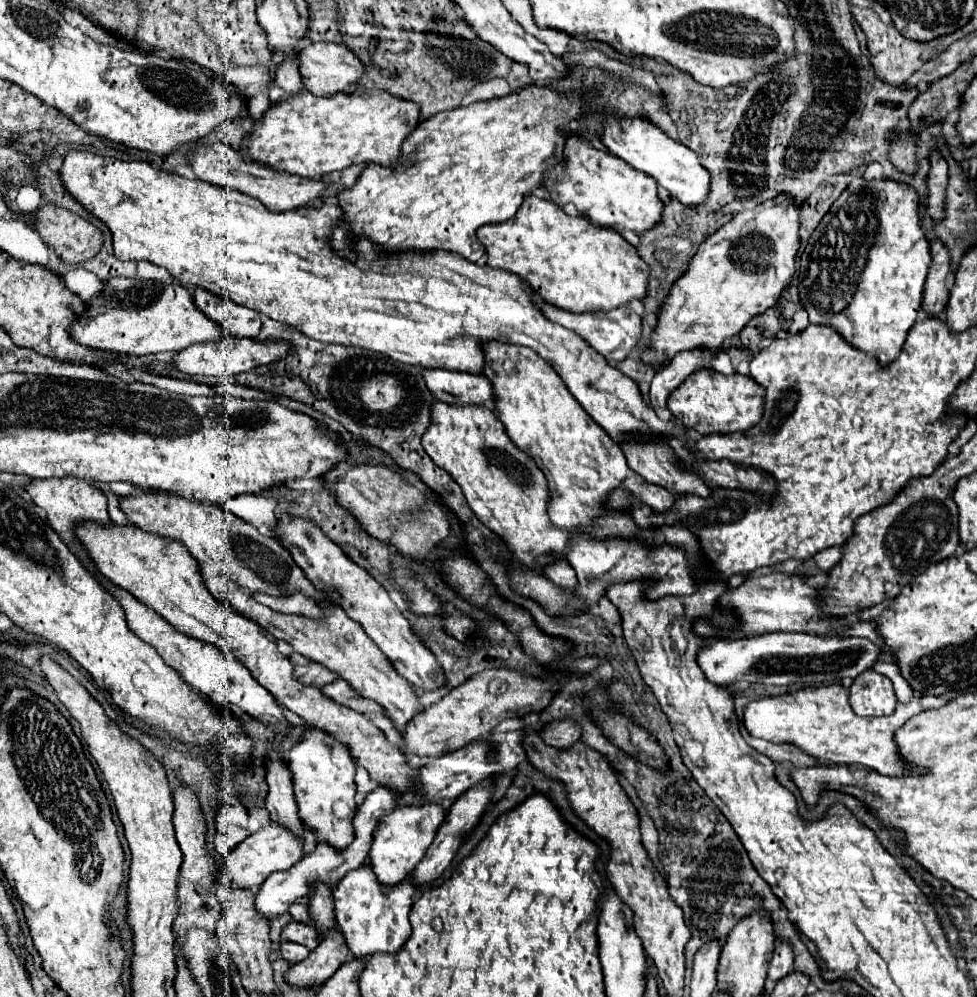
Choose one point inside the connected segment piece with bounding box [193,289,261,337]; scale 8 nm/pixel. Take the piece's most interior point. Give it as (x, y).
(235, 320)

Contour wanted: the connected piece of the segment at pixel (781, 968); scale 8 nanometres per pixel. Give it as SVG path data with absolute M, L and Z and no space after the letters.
M777 941L775 951L773 951L773 959L769 965L769 979L783 979L791 967L793 967L793 953L791 953L791 945L783 945L783 941Z

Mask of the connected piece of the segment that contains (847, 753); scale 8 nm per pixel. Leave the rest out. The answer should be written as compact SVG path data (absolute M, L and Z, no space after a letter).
M821 685L821 687L803 687L797 693L785 693L779 697L765 697L751 701L743 711L743 723L751 735L773 741L773 743L795 743L805 753L817 757L825 763L841 765L863 765L875 769L883 775L901 775L901 773L921 773L927 769L919 765L907 765L899 747L895 745L895 729L903 727L907 719L923 711L921 697L913 695L909 703L897 703L895 713L883 717L859 717L853 713L843 685Z

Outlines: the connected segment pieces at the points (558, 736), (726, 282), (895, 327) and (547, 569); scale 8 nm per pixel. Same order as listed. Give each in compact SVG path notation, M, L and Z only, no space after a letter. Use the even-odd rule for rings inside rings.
M551 721L551 725L545 727L541 737L547 745L565 749L571 747L581 737L581 729L571 721Z
M779 193L779 197L763 201L751 211L737 213L699 245L687 273L675 281L667 303L661 307L659 323L651 335L651 351L643 355L645 363L663 365L677 353L667 367L657 371L651 383L649 397L653 409L665 407L667 397L691 373L709 369L723 341L739 333L751 317L773 307L781 291L791 283L795 273L795 255L801 245L801 205L795 205L793 201L793 197Z
M855 177L853 183L839 195L839 199L831 205L829 213L821 219L821 223L813 231L813 235L809 237L807 247L801 255L801 261L799 261L799 297L803 301L803 307L809 313L809 321L815 325L829 325L829 327L837 329L853 347L877 357L883 365L895 361L895 357L903 349L903 343L907 339L909 329L917 321L921 301L923 301L923 285L925 285L925 279L927 279L927 273L931 267L931 249L929 249L931 245L929 245L921 225L919 225L919 221L921 221L919 219L919 207L921 207L919 205L919 193L907 183L897 183L891 179L877 179L877 181L867 181L867 185L865 185L863 177Z
M445 369L423 371L423 377L429 391L437 399L431 409L431 425L421 439L425 453L433 459L435 465L445 469L459 483L479 521L483 521L495 535L499 535L525 567L537 565L551 583L565 589L575 589L575 569L571 569L565 559L569 535L555 529L547 513L547 505L551 501L547 477L535 465L533 457L511 443L503 423L489 409L495 403L493 385L485 375L479 377ZM543 555L551 555L555 559L547 565L539 565L537 559Z

